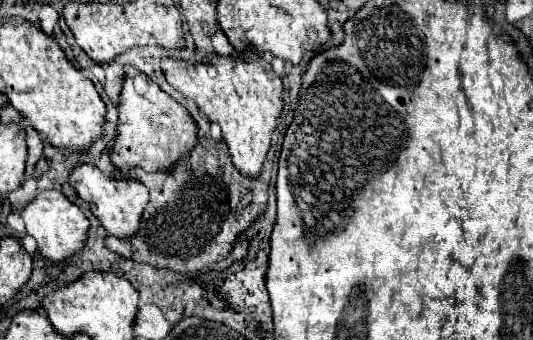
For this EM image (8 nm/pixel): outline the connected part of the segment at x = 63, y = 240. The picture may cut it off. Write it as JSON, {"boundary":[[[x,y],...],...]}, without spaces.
{"boundary":[[[59,190],[41,192],[35,200],[31,200],[21,210],[21,218],[25,222],[27,234],[31,234],[37,240],[39,252],[45,258],[49,258],[51,262],[61,262],[63,258],[81,250],[81,246],[85,244],[87,230],[89,230],[89,220],[79,210],[79,206],[75,206],[71,200],[67,200]]]}

